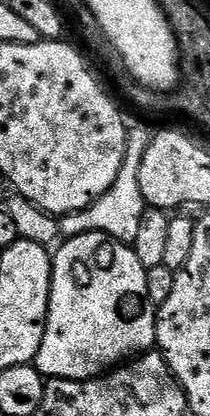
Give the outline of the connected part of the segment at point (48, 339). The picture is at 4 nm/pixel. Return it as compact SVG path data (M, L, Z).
M102 233L65 238L52 261L52 288L48 320L34 366L48 379L94 379L131 360L137 353L156 347L156 313L146 289L148 270L138 261L131 246Z

